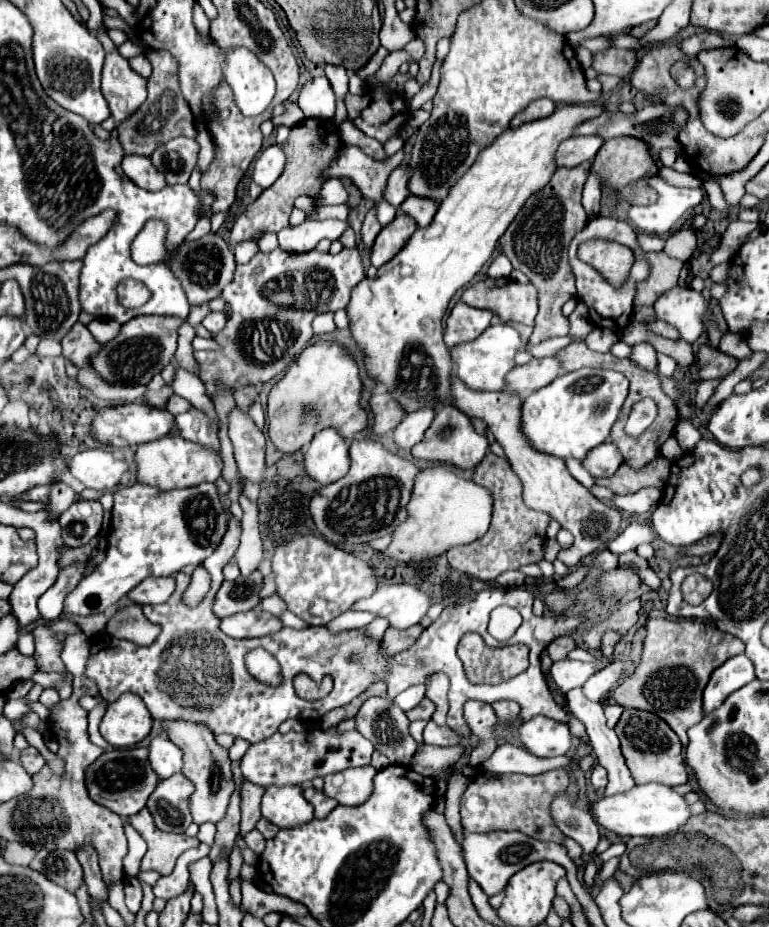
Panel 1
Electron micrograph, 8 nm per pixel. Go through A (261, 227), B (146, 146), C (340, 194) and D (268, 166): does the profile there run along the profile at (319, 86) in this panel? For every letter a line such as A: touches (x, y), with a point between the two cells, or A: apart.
A: touches (318, 118)
B: apart
C: apart
D: apart

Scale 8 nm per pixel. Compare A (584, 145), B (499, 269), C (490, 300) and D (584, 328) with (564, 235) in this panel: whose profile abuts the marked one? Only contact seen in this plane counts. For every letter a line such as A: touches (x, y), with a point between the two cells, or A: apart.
A: touches (575, 165)
B: touches (508, 259)
C: touches (537, 301)
D: touches (569, 325)

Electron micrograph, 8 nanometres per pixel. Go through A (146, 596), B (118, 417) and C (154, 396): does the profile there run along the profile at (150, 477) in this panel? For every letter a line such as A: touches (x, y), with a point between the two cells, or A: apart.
A: apart
B: touches (152, 439)
C: apart

